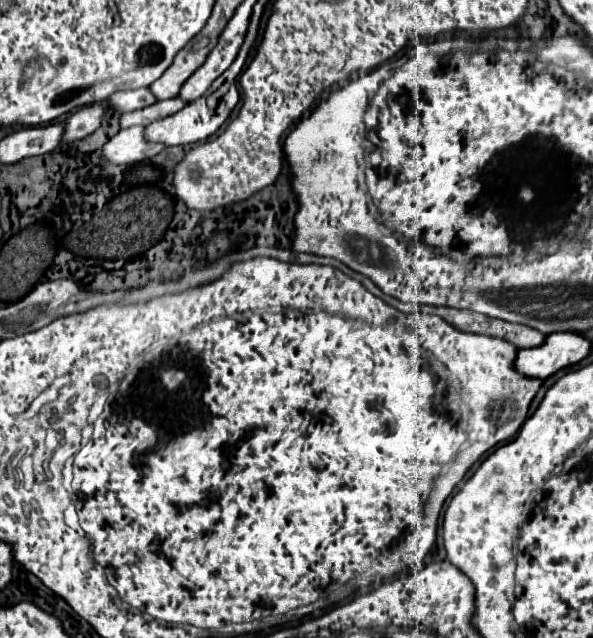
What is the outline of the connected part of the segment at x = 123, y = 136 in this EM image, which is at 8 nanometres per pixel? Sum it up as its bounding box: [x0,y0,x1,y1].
[103,126,165,166]

